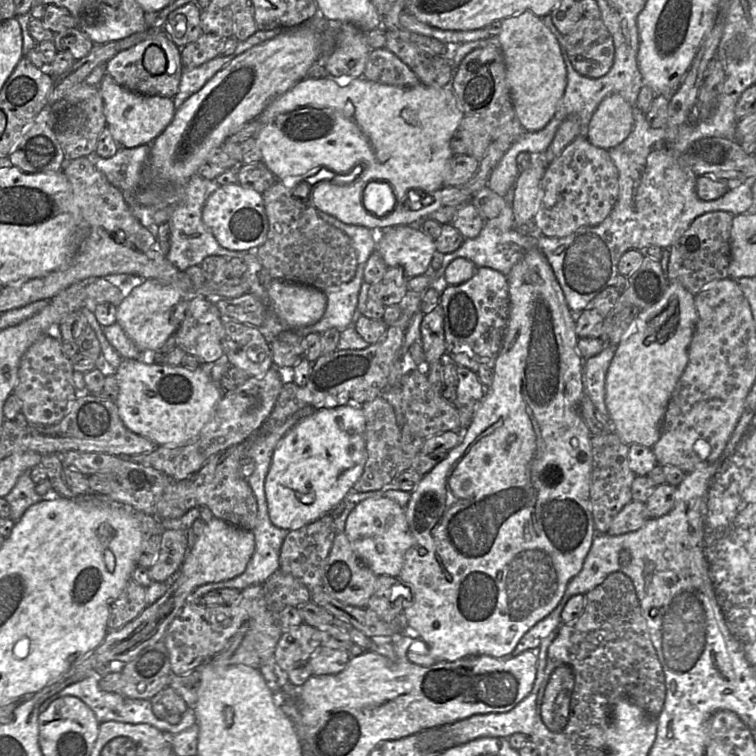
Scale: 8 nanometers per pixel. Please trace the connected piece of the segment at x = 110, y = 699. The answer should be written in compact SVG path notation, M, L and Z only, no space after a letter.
M90 675L78 682L70 684L57 693L57 699L63 696L75 696L81 699L94 712L99 723L108 721L117 721L130 724L145 723L154 726L162 732L169 732L173 735L188 729L196 723L196 716L193 708L189 707L181 715L181 721L176 725L172 725L166 722L164 719L157 718L153 714L152 700L129 698L121 692L121 689L116 690L115 692L104 691L99 686L100 678L101 676Z

